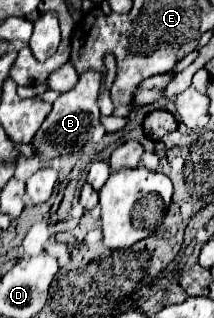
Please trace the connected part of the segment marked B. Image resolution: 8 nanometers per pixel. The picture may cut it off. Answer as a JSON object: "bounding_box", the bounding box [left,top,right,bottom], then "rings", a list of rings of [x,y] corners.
{"bounding_box":[31,75,101,159],"rings":[[[97,75],[79,77],[79,83],[71,91],[63,93],[53,103],[53,109],[45,117],[45,123],[41,125],[41,129],[33,137],[31,147],[33,147],[35,155],[45,155],[45,157],[53,159],[53,157],[61,157],[61,155],[69,155],[73,151],[79,151],[89,141],[91,131],[101,125],[99,123],[101,113],[99,113],[99,105],[97,105],[97,95],[99,95]]]}

